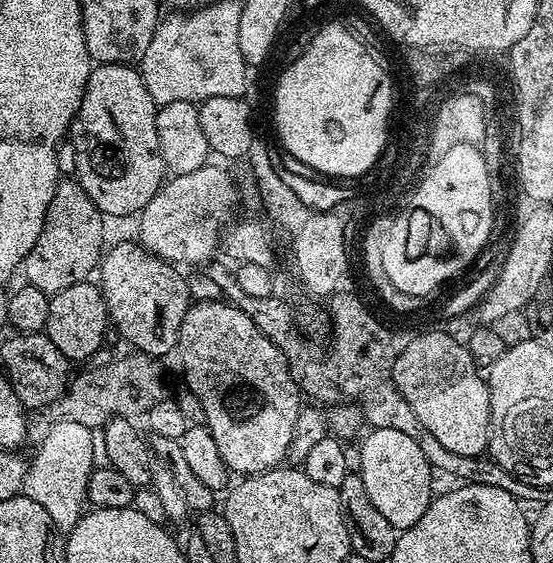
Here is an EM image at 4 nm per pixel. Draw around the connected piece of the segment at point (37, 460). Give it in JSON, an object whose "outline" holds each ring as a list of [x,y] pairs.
{"outline":[[[54,422],[48,428],[49,438],[43,439],[37,455],[32,455],[21,494],[44,508],[58,532],[68,532],[87,510],[87,480],[95,469],[95,434],[90,427],[74,422]]]}

